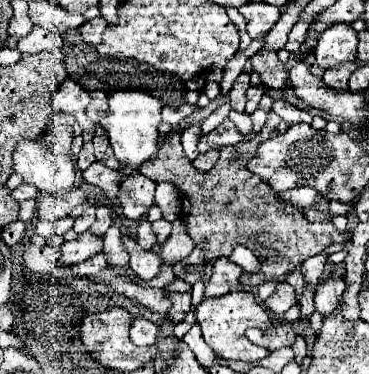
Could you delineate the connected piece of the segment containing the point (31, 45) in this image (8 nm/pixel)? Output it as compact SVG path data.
M34 26L28 36L18 40L18 50L24 54L38 54L38 52L60 48L60 46L62 46L62 36L50 30L44 30L40 26Z

